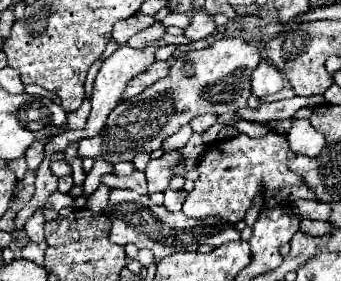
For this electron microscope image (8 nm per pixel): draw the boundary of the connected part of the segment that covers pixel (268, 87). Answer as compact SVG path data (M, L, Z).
M262 59L256 71L252 73L252 93L256 97L266 97L278 93L280 89L284 89L284 79L280 71L276 71L276 67L272 67L266 59Z

